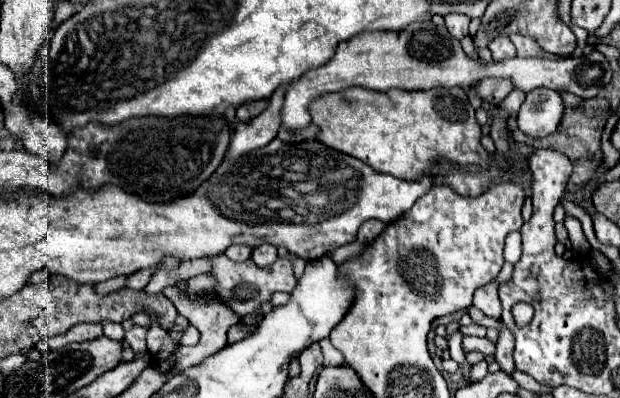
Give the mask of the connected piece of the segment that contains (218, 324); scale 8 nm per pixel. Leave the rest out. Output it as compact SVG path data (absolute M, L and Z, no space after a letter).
M199 274L199 276L189 278L185 296L179 294L179 290L175 286L165 288L163 294L169 296L169 300L173 300L173 304L177 306L177 312L187 316L189 322L201 332L201 340L199 340L197 346L193 346L193 348L179 348L177 350L177 362L175 362L173 374L179 374L185 368L201 364L205 358L209 358L211 354L215 354L221 348L225 348L225 330L237 322L237 316L233 316L233 312L229 312L227 308L221 308L221 304L217 304L217 300L213 300L213 280L209 280L207 274Z

